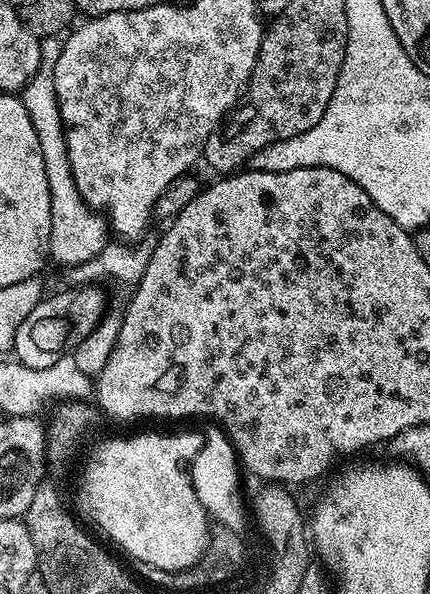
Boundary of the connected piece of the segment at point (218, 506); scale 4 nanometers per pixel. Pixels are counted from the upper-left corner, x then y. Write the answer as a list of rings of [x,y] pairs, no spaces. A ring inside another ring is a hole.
[[[212,424],[203,433],[203,442],[191,459],[189,476],[199,501],[208,512],[209,517],[223,528],[243,533],[248,519],[248,508],[240,496],[239,457],[235,445],[229,440],[227,433],[219,425]]]

